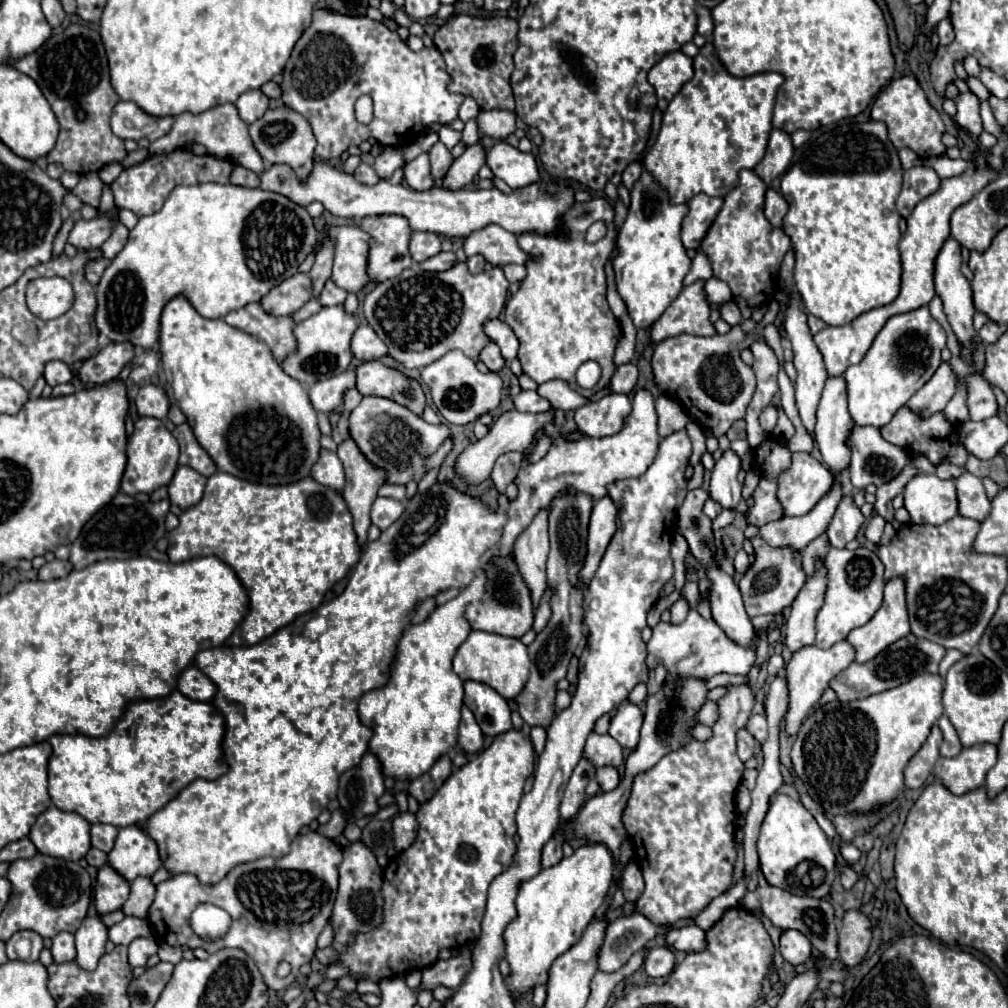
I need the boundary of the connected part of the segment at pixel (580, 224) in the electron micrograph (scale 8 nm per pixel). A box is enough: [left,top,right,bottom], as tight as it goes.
[504,198,622,396]

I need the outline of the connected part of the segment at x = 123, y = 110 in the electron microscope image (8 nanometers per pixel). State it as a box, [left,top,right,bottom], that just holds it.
[112,100,174,142]

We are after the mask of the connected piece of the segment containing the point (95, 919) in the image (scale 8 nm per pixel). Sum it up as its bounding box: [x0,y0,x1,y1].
[76,916,108,968]

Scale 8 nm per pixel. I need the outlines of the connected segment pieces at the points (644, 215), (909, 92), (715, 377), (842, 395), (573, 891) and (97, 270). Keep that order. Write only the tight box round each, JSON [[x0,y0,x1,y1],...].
[[614,170,692,328],[870,76,946,160],[652,326,764,436],[814,376,852,474],[504,842,614,996],[86,258,110,286]]

